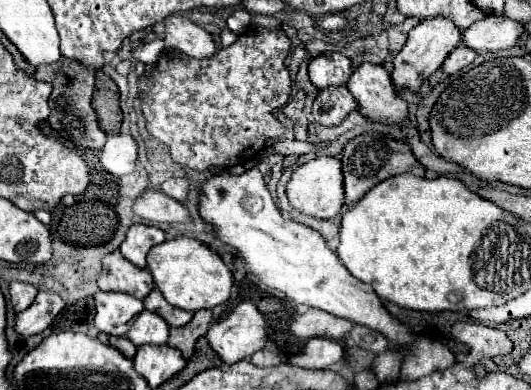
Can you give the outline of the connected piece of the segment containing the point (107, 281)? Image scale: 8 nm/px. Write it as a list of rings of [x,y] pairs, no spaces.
[[[114,251],[104,257],[104,271],[98,277],[98,287],[102,291],[122,291],[126,295],[144,299],[154,289],[154,281],[148,269],[130,265],[120,251]]]

